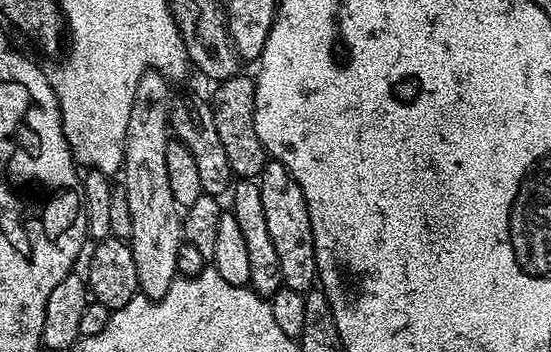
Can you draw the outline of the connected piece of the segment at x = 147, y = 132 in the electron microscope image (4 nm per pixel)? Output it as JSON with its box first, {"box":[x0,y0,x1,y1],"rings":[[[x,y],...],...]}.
{"box":[121,68,181,300],"rings":[[[151,68],[142,74],[135,89],[133,108],[127,125],[125,161],[121,184],[127,189],[133,228],[129,245],[137,264],[137,280],[142,293],[158,300],[169,292],[177,275],[177,248],[181,241],[181,210],[169,192],[169,172],[165,169],[165,148],[169,141],[169,107],[172,105],[168,79]]]}

